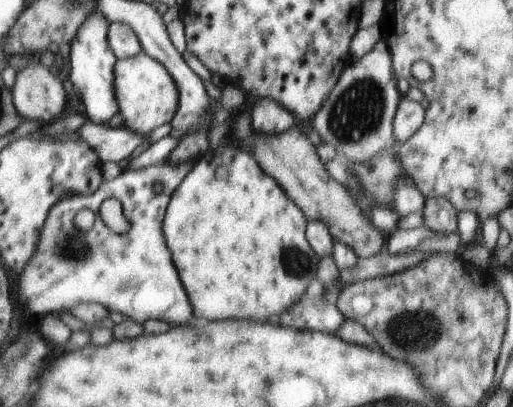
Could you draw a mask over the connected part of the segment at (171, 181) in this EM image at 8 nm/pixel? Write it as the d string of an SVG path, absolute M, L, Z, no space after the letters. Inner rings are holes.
M163 160L153 166L142 170L129 170L124 172L117 180L107 180L104 186L97 193L91 196L75 196L75 198L63 198L57 202L57 206L51 211L50 220L47 221L46 232L43 233L42 249L27 266L23 276L16 277L16 296L19 304L33 313L43 314L43 317L52 313L59 313L61 310L72 310L78 304L99 303L104 304L113 312L121 312L139 324L146 324L147 320L169 320L173 324L187 324L191 318L191 304L187 302L187 294L183 290L181 274L175 266L173 252L167 244L166 237L166 216L170 208L174 194L178 192L183 184L186 174L193 168L194 162L183 162L179 166ZM162 182L165 188L159 193L155 192L155 184ZM117 198L124 204L125 216L131 220L129 234L121 236L115 234L111 227L103 219L101 208L107 199ZM83 210L93 210L97 216L101 216L91 232L83 232L75 220Z

